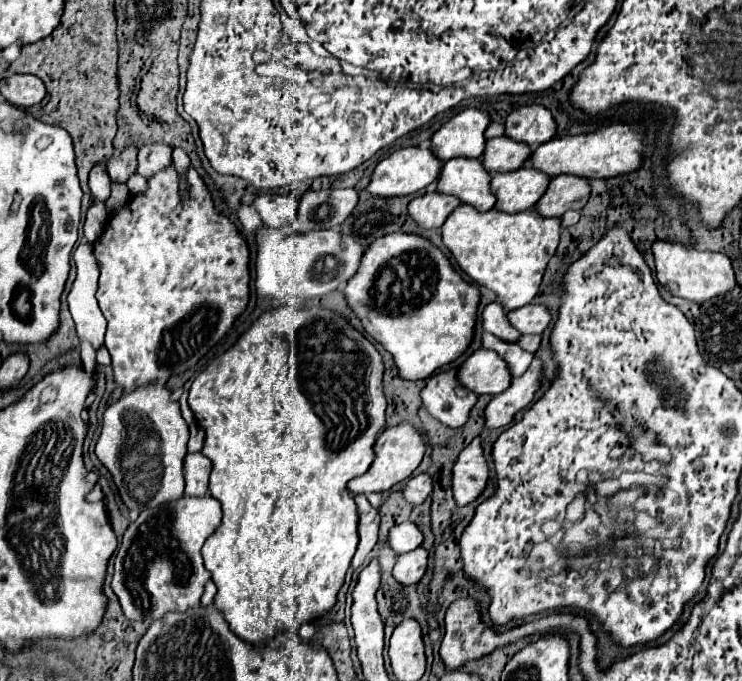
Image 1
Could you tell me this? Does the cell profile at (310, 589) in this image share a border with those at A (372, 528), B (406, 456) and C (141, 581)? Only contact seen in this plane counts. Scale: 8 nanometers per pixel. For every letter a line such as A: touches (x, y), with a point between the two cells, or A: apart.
A: touches (357, 525)
B: touches (368, 467)
C: touches (211, 534)

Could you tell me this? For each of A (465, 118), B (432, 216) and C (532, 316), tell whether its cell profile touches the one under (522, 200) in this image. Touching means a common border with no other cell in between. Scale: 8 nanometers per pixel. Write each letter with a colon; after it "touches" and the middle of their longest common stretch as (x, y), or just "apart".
A: apart
B: apart
C: apart

